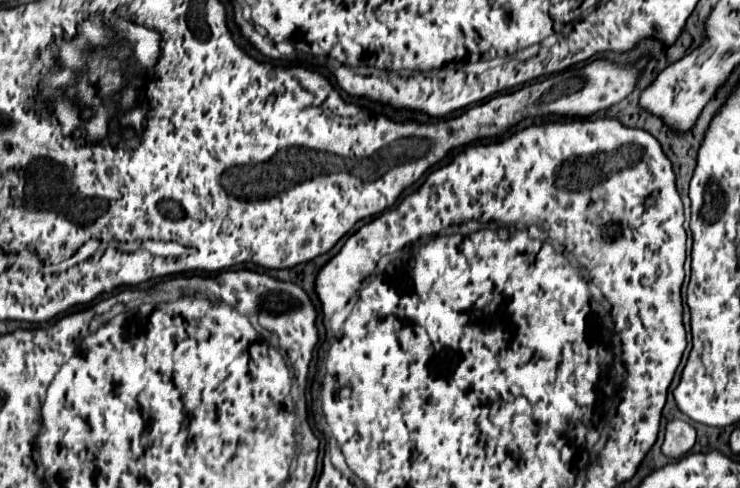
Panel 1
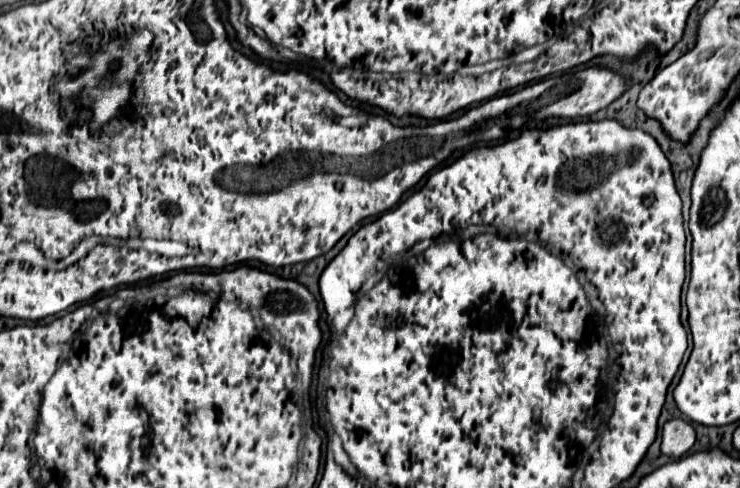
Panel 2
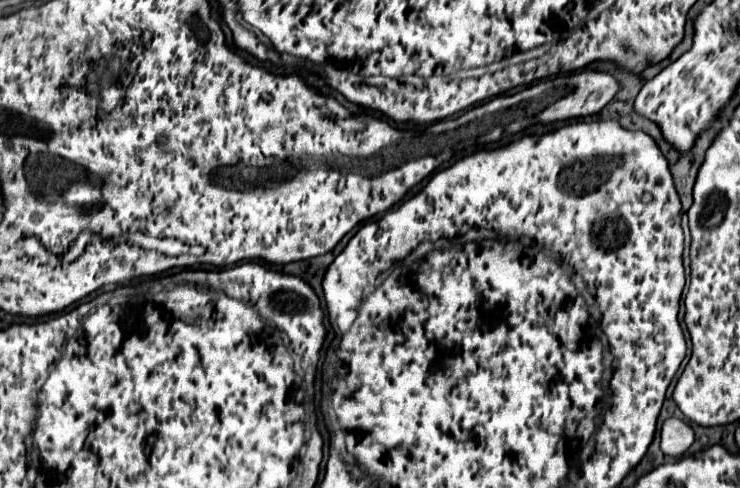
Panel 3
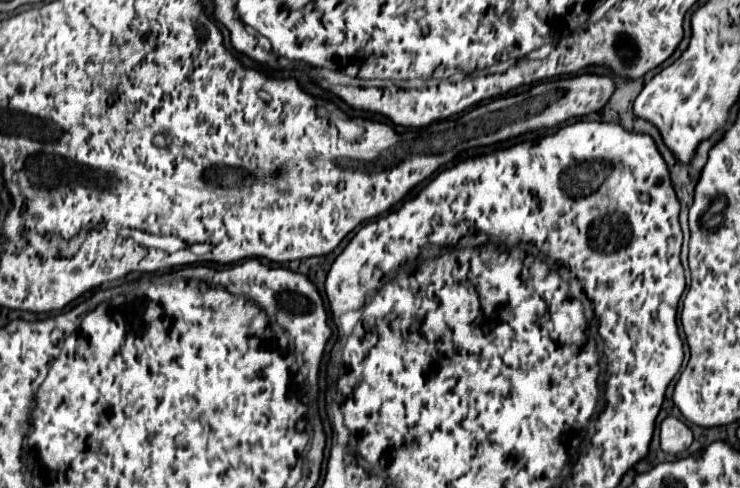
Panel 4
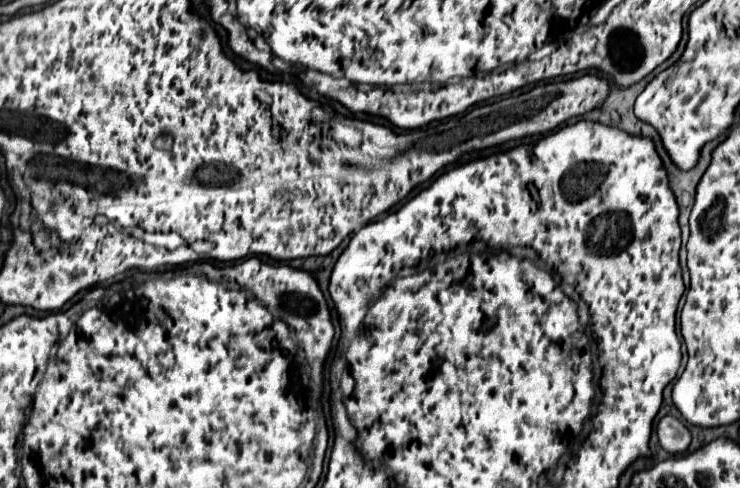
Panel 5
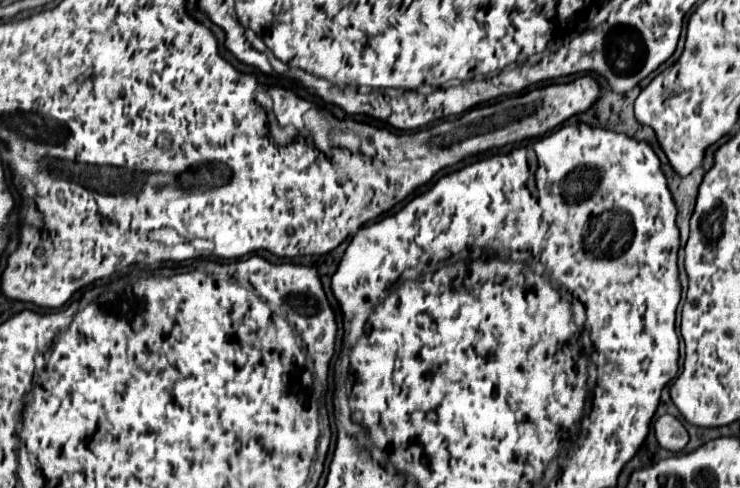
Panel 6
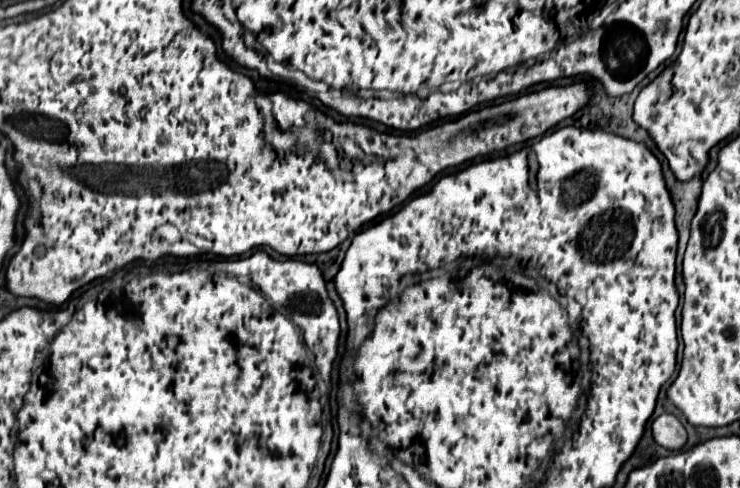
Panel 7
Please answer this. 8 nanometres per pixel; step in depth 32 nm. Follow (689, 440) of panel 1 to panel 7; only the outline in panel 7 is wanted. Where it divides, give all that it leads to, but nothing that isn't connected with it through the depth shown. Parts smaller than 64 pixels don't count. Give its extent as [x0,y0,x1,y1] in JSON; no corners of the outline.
[652,414,686,450]

